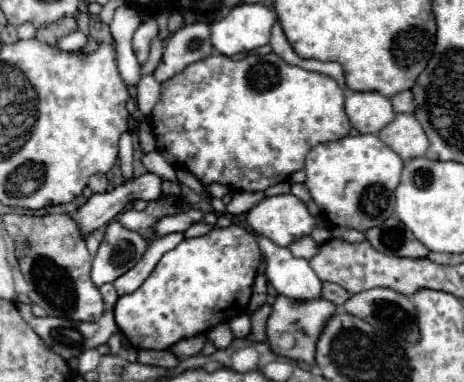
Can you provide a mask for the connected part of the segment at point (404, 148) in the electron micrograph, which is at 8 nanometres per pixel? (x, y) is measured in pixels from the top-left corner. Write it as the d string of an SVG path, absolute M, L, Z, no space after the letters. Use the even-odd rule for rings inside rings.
M397 114L395 120L379 132L379 138L403 160L423 156L429 146L429 140L413 114Z

